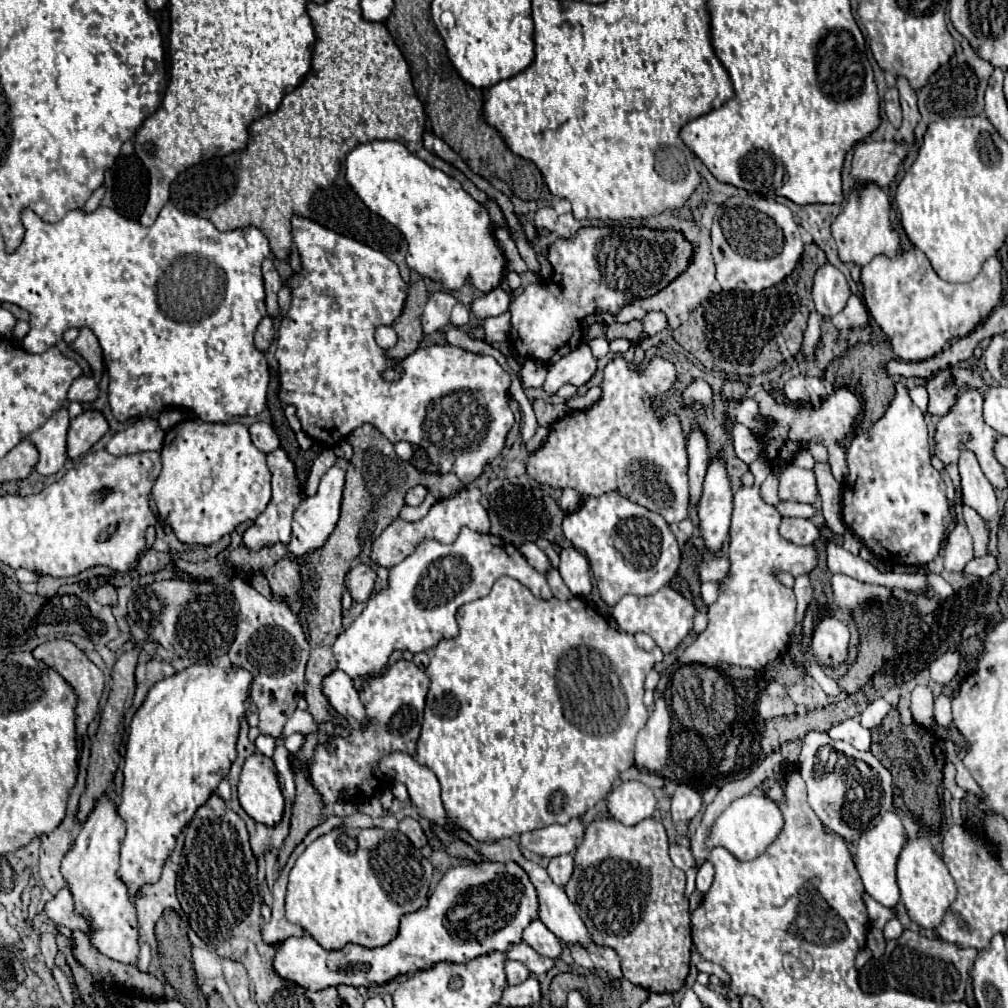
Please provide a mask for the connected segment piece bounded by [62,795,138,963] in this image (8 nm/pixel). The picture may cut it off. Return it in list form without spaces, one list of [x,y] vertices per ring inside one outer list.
[[[104,795],[88,821],[82,825],[74,847],[62,861],[62,877],[74,897],[74,911],[90,923],[90,943],[106,957],[120,963],[134,963],[138,959],[138,923],[136,909],[128,897],[126,885],[118,879],[120,845],[124,839],[124,823],[116,813],[116,805]]]

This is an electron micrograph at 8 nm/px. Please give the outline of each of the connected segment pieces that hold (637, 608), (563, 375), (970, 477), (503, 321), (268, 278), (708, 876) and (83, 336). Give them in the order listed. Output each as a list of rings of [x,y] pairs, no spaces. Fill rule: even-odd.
[[[670,585],[658,589],[654,595],[646,595],[646,597],[626,595],[614,605],[614,611],[612,611],[614,621],[626,633],[640,633],[640,631],[648,633],[656,641],[656,645],[662,649],[662,653],[670,653],[682,643],[682,639],[692,631],[694,615],[696,615],[696,607],[694,607],[692,599],[686,599],[680,591],[672,589]]]
[[[582,343],[572,353],[562,357],[556,365],[552,365],[548,369],[548,377],[544,381],[544,389],[548,393],[556,393],[566,383],[582,387],[594,377],[596,369],[598,369],[596,357],[592,355],[590,347],[586,343]]]
[[[962,449],[962,455],[958,459],[958,469],[960,469],[962,495],[966,505],[976,509],[982,519],[990,521],[998,511],[996,495],[994,489],[990,487],[990,481],[982,475],[982,469],[978,467],[978,459],[974,459],[972,451]]]
[[[498,315],[498,317],[490,317],[484,321],[484,333],[486,333],[486,341],[494,343],[494,341],[506,341],[508,339],[508,331],[510,331],[510,315]]]
[[[266,259],[262,263],[262,275],[264,275],[264,287],[266,287],[266,307],[270,317],[280,317],[280,305],[278,305],[278,291],[282,287],[282,279],[272,263],[272,259]]]
[[[706,861],[696,875],[696,889],[700,895],[706,895],[706,891],[710,891],[710,883],[714,881],[714,867],[710,861]]]
[[[80,329],[80,335],[76,337],[74,343],[70,343],[70,349],[80,353],[92,367],[92,371],[98,375],[102,373],[104,369],[104,363],[102,363],[102,351],[100,351],[100,345],[98,345],[98,339],[94,337],[94,333],[90,329]]]

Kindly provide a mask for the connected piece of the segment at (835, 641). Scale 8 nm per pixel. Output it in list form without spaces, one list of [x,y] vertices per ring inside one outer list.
[[[824,615],[814,627],[814,635],[810,641],[810,651],[818,663],[834,669],[848,657],[850,631],[846,623],[834,619],[832,615]]]

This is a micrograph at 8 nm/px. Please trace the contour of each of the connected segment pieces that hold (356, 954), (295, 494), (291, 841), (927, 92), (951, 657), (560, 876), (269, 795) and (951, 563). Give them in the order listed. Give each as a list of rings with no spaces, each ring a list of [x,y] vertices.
[[[468,863],[452,867],[444,873],[428,897],[428,905],[404,915],[398,937],[388,945],[364,949],[348,943],[338,951],[326,951],[308,935],[288,937],[278,945],[274,971],[282,979],[298,983],[310,991],[322,991],[338,985],[382,985],[398,975],[428,969],[440,961],[466,963],[492,951],[506,953],[514,943],[522,941],[522,931],[534,919],[538,919],[538,891],[518,863]]]
[[[278,447],[276,451],[268,453],[268,467],[272,471],[272,499],[266,507],[266,511],[254,521],[254,525],[244,533],[244,545],[250,549],[250,551],[258,551],[262,545],[272,545],[276,541],[282,541],[282,543],[290,543],[290,525],[292,525],[292,515],[298,507],[298,503],[305,497],[304,494],[300,494],[300,483],[296,479],[296,469],[294,469],[294,463],[290,461],[288,453]]]
[[[298,771],[294,781],[296,781],[298,793],[296,793],[294,809],[292,809],[290,835],[278,851],[280,869],[286,865],[290,853],[294,851],[294,847],[298,843],[302,843],[302,839],[308,835],[308,831],[324,821],[324,803],[322,803],[322,799],[318,799],[318,791],[314,791],[314,787],[310,787],[310,779],[306,779],[306,775],[302,775],[302,771]]]
[[[966,39],[960,43],[960,51],[950,59],[948,65],[950,65],[950,69],[946,73],[936,71],[932,75],[930,83],[926,83],[918,91],[918,107],[920,107],[922,121],[918,123],[918,127],[914,131],[916,141],[922,139],[930,121],[936,121],[936,119],[942,119],[942,117],[972,117],[972,115],[982,113],[984,91],[988,87],[988,79],[990,79],[994,67],[988,61],[980,59]]]
[[[944,653],[940,659],[932,663],[932,679],[940,685],[948,685],[950,679],[956,675],[960,663],[960,653]]]
[[[558,855],[548,863],[548,875],[552,877],[552,881],[560,887],[564,887],[570,881],[574,869],[574,859],[572,855]]]
[[[254,753],[246,759],[240,775],[238,799],[254,821],[266,827],[276,827],[282,821],[284,795],[272,757]]]
[[[956,525],[946,539],[944,567],[960,573],[970,559],[974,559],[974,543],[966,525]]]

